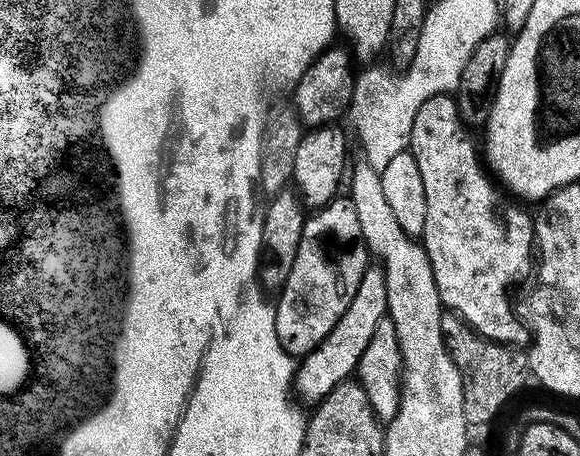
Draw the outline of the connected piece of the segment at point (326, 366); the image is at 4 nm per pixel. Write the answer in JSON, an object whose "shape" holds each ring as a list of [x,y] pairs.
{"shape":[[[368,265],[365,273],[361,273],[361,285],[357,285],[357,293],[353,293],[349,309],[341,313],[341,321],[329,333],[329,337],[321,341],[321,345],[313,348],[308,355],[302,356],[301,362],[295,368],[293,391],[304,404],[318,405],[337,384],[356,374],[361,353],[365,353],[377,321],[381,321],[381,317],[387,314],[388,301],[389,292],[385,290],[385,273],[382,266]]]}

